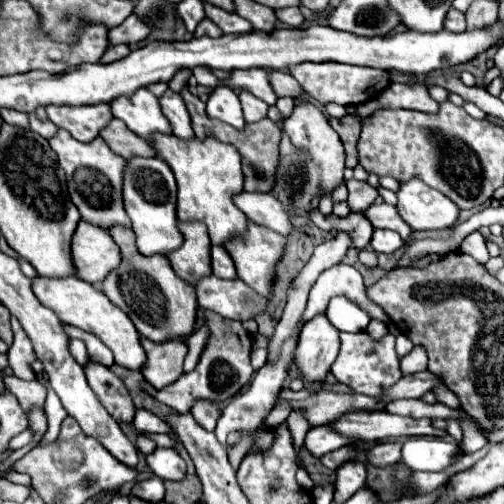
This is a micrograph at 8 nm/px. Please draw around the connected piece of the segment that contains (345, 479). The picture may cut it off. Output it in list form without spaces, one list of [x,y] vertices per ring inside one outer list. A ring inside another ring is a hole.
[[[346,462],[336,470],[336,494],[334,500],[348,500],[356,490],[364,486],[366,480],[366,464],[362,462]]]

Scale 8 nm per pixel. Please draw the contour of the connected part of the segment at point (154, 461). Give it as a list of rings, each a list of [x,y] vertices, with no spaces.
[[[156,448],[152,454],[146,456],[146,462],[162,480],[178,482],[186,476],[186,462],[176,448]]]

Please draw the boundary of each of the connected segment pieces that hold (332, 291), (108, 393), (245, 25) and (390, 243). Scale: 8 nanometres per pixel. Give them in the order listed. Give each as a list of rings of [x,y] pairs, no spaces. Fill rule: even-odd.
[[[336,264],[334,268],[326,270],[320,274],[320,278],[316,280],[316,284],[310,290],[308,296],[308,306],[306,306],[306,316],[304,322],[312,320],[316,314],[324,312],[330,298],[332,296],[344,296],[352,302],[356,302],[362,310],[366,310],[370,314],[370,318],[382,320],[384,324],[388,324],[388,316],[386,312],[382,312],[382,308],[378,308],[378,304],[374,304],[368,296],[366,296],[366,286],[362,282],[362,274],[348,264]]]
[[[88,358],[84,372],[86,372],[86,380],[90,388],[94,390],[100,404],[110,412],[110,416],[118,422],[130,424],[136,408],[124,382],[108,366],[102,366],[100,362],[92,358]]]
[[[204,2],[204,10],[206,10],[206,16],[218,24],[222,28],[224,34],[242,34],[242,32],[250,32],[252,30],[252,24],[244,18],[240,18],[238,14],[234,12],[226,12],[218,6],[210,6],[210,2]]]
[[[378,228],[374,230],[372,240],[370,240],[370,246],[372,246],[376,252],[384,252],[384,254],[390,254],[390,252],[398,250],[402,244],[404,244],[404,240],[398,236],[398,232],[378,230]]]

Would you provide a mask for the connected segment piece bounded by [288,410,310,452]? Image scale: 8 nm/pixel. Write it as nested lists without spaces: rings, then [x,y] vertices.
[[[294,410],[288,416],[288,428],[292,432],[292,440],[294,440],[294,448],[296,452],[300,452],[302,448],[302,440],[310,428],[310,424],[306,424],[306,416],[302,416],[302,410]]]

